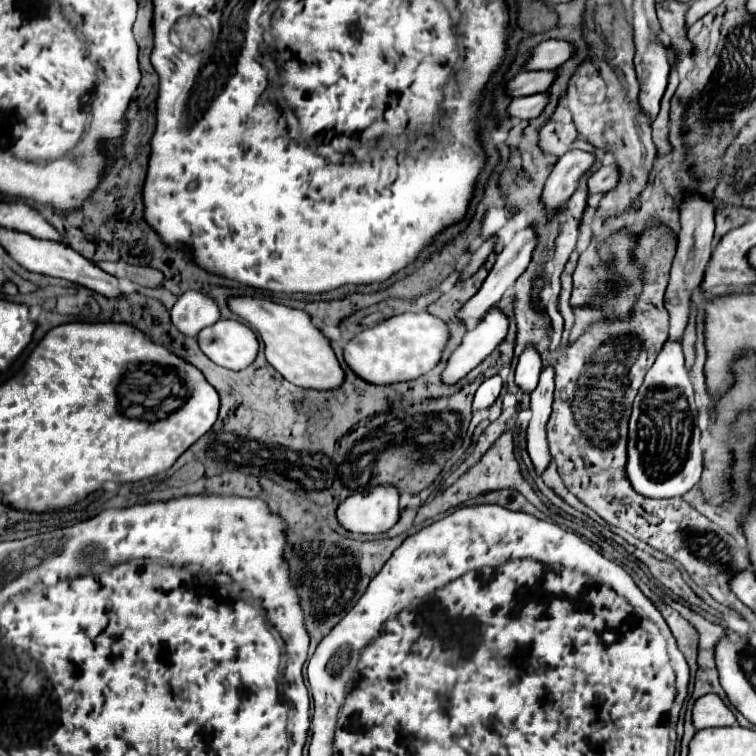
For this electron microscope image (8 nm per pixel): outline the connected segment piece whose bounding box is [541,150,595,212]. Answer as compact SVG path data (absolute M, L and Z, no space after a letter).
M571 150L565 156L559 158L555 164L551 176L545 182L541 202L545 210L557 210L561 212L569 196L575 192L577 178L595 162L595 154L581 152L581 150Z

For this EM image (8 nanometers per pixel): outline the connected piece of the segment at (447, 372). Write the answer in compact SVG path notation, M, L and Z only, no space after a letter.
M491 308L491 312L463 336L459 348L449 356L447 366L441 372L443 384L457 384L479 362L483 362L493 352L493 348L505 338L507 326L509 322L505 314L497 308Z

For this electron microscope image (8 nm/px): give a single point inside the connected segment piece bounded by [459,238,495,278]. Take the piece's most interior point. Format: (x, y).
(478, 255)

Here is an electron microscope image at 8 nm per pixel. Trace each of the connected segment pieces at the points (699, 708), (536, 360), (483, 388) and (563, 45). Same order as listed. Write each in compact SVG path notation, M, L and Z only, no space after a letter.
M705 694L695 700L693 726L697 730L713 726L731 726L731 724L735 724L735 716L717 694Z
M527 348L521 356L519 356L519 364L517 364L517 370L515 370L515 384L531 394L537 386L537 380L539 380L539 370L541 370L543 362L541 362L541 356L537 354L537 350L533 348Z
M499 374L491 376L489 380L485 380L485 382L479 386L477 394L475 394L473 408L475 408L475 410L489 408L489 406L497 400L497 396L499 396L499 392L501 392L501 386L503 386L503 380L501 380Z
M545 40L535 44L523 70L555 70L561 62L571 58L573 46L561 40Z

